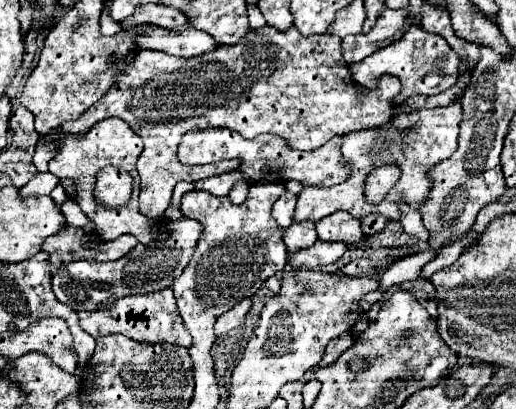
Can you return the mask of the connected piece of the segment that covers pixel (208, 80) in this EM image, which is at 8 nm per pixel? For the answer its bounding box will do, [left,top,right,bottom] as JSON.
[54,25,400,219]

